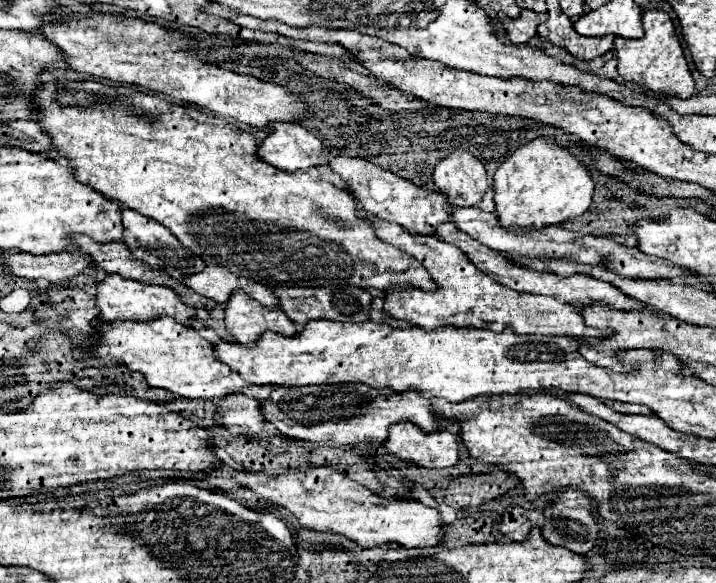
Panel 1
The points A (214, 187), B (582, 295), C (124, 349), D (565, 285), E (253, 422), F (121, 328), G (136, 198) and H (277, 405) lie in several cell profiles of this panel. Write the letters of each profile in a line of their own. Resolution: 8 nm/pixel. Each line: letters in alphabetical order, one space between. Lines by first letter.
A G
B D
C F
E
H

